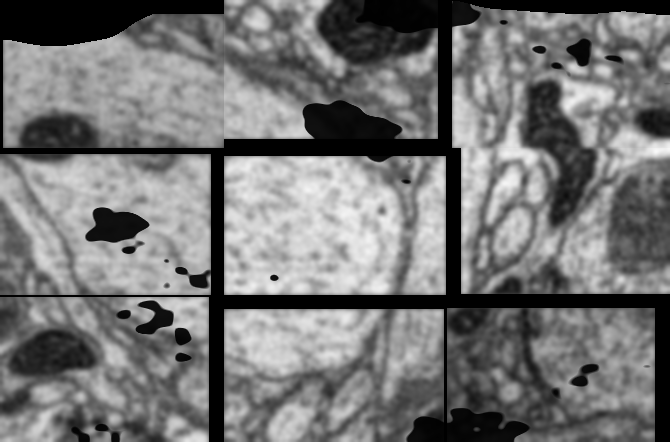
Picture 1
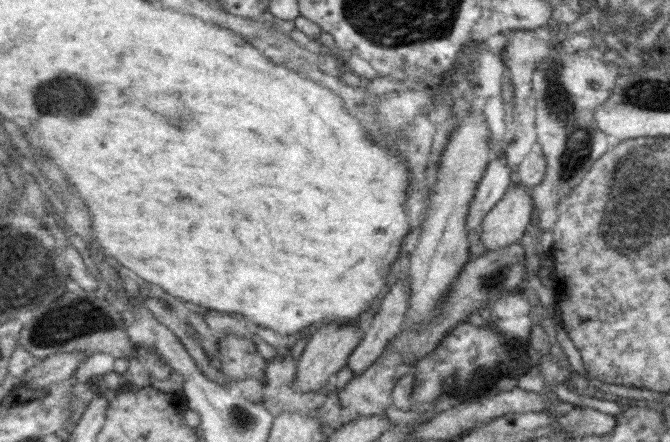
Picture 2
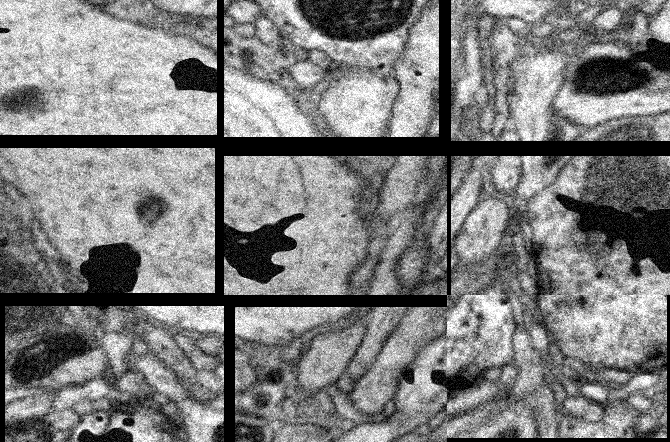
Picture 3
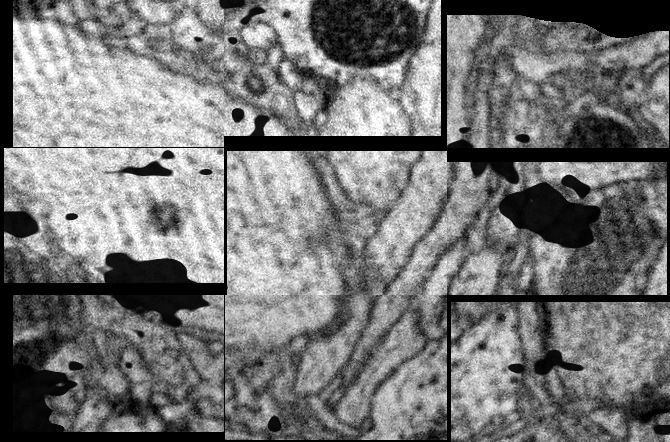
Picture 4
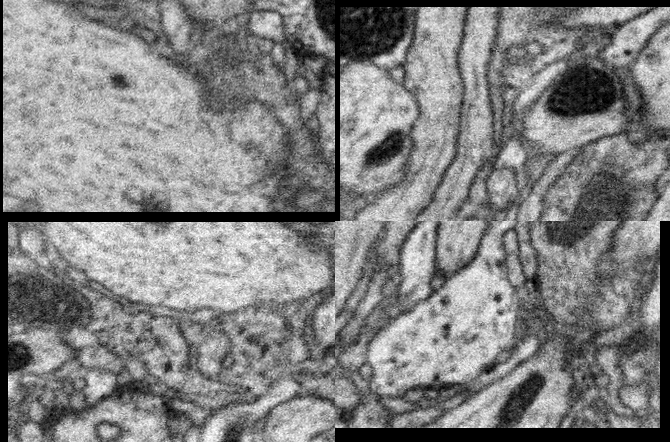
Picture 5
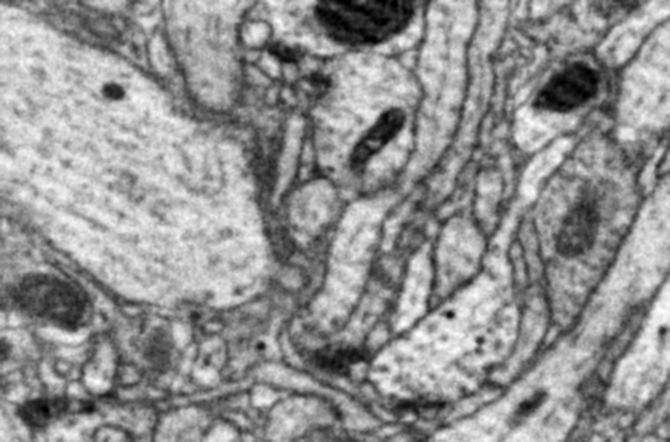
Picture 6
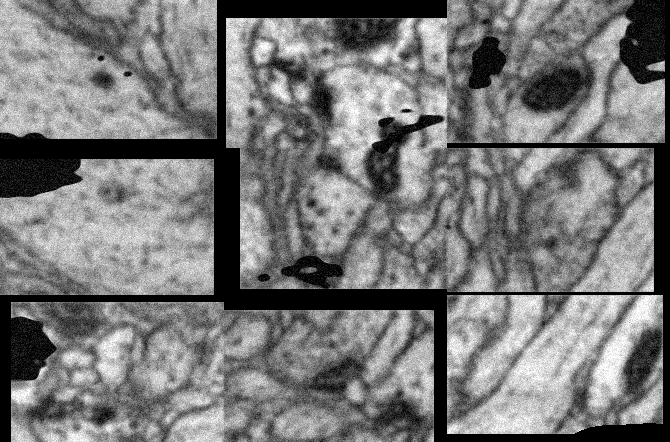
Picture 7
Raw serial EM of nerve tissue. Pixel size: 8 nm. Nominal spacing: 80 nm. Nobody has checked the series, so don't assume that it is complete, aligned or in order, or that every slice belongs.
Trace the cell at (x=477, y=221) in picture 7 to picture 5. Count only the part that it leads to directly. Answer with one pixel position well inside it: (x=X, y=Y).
(x=504, y=185)

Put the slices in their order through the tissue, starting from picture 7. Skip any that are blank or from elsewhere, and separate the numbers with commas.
7, 6, 5, 4, 3, 2, 1

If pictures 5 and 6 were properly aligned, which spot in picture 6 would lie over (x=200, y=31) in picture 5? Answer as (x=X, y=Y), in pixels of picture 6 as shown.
(x=184, y=43)

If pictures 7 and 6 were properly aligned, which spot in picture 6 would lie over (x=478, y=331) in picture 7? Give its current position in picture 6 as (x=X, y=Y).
(x=484, y=340)

